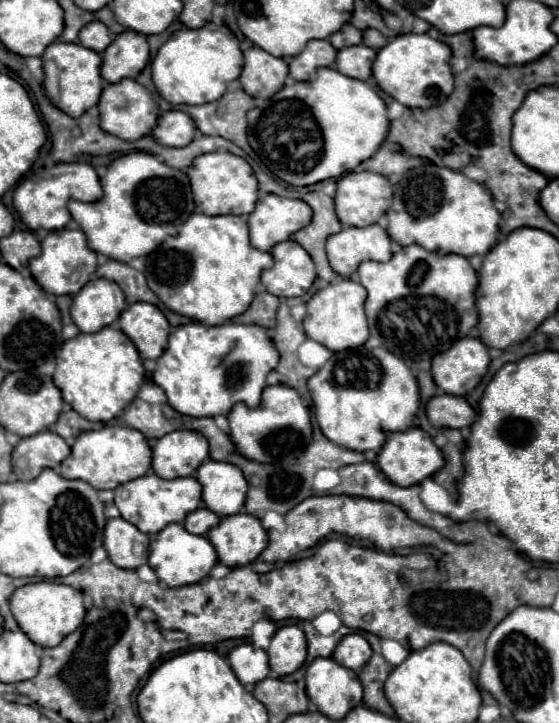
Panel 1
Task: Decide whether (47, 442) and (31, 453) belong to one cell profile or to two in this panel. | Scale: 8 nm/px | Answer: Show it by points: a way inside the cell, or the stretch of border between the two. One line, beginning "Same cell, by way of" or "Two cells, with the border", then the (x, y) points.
Same cell, by way of (38, 445)

